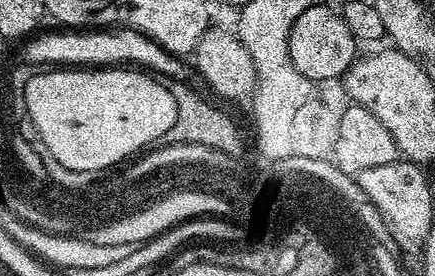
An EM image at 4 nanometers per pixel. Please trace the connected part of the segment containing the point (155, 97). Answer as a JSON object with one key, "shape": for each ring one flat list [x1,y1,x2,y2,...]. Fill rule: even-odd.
{"shape":[[53,73,53,77,29,81,29,114,32,121,37,121,39,139,53,149,55,159,73,169,97,169,150,142,149,137,157,137,169,127,168,104,164,90,157,89,153,81,145,81,145,77,133,77,133,73]]}

